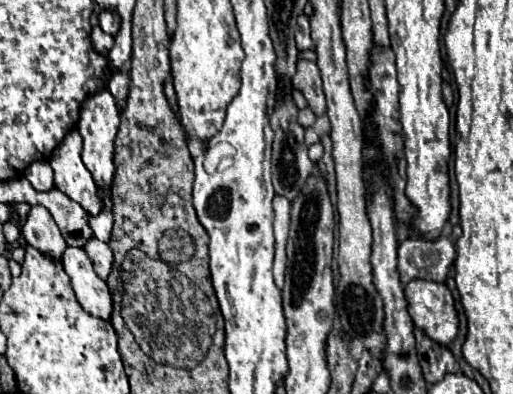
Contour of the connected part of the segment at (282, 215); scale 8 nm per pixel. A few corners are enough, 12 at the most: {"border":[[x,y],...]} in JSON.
{"border":[[282,195],[274,207],[274,281],[285,284],[290,201]]}

